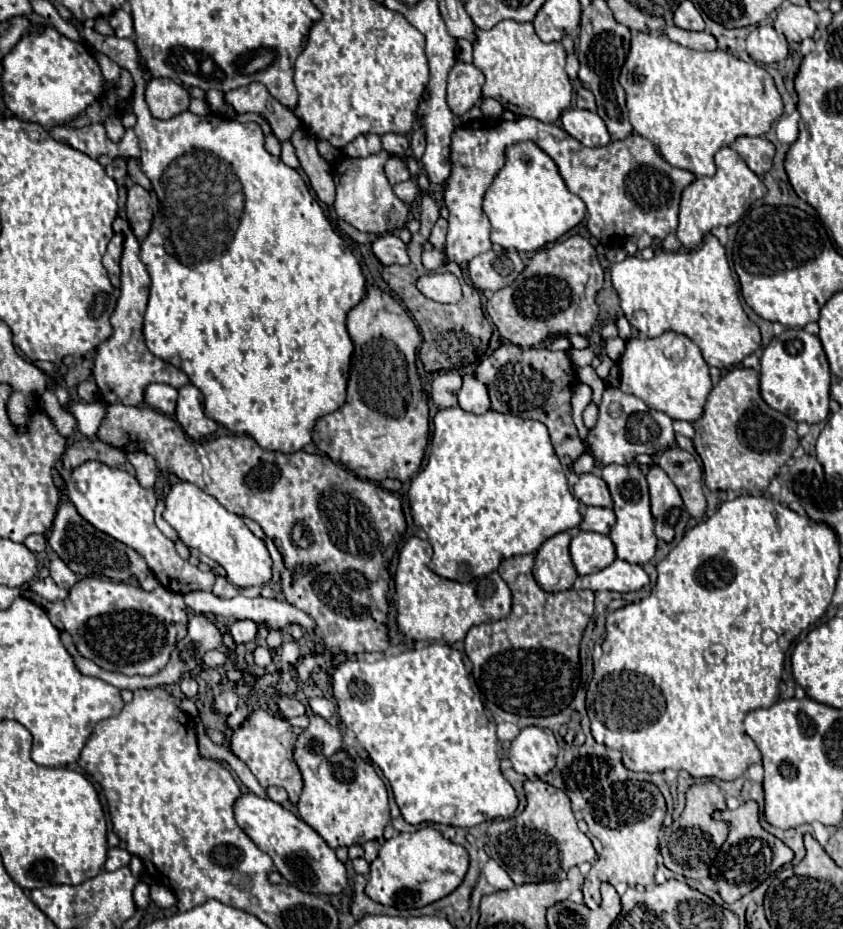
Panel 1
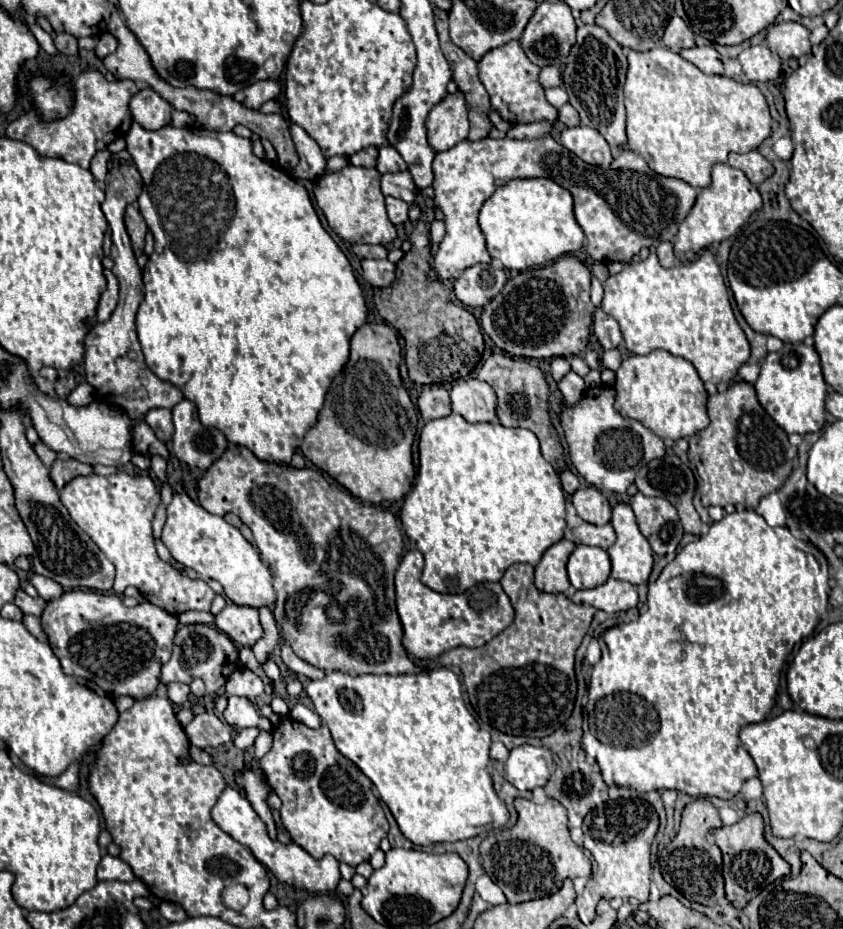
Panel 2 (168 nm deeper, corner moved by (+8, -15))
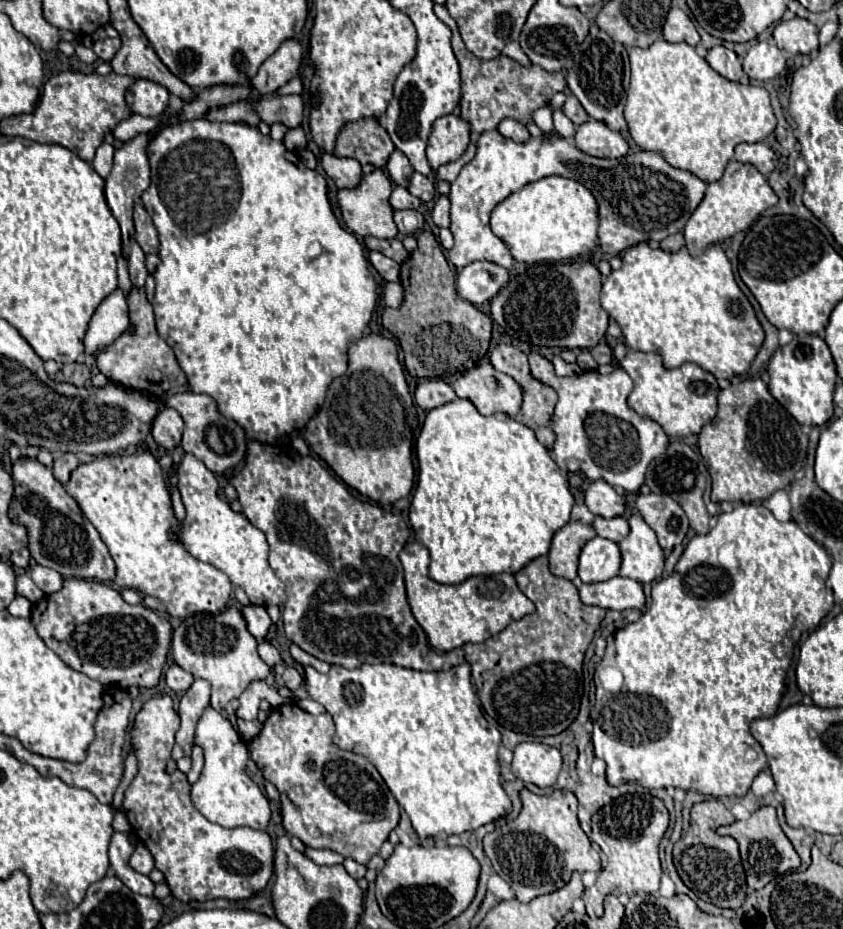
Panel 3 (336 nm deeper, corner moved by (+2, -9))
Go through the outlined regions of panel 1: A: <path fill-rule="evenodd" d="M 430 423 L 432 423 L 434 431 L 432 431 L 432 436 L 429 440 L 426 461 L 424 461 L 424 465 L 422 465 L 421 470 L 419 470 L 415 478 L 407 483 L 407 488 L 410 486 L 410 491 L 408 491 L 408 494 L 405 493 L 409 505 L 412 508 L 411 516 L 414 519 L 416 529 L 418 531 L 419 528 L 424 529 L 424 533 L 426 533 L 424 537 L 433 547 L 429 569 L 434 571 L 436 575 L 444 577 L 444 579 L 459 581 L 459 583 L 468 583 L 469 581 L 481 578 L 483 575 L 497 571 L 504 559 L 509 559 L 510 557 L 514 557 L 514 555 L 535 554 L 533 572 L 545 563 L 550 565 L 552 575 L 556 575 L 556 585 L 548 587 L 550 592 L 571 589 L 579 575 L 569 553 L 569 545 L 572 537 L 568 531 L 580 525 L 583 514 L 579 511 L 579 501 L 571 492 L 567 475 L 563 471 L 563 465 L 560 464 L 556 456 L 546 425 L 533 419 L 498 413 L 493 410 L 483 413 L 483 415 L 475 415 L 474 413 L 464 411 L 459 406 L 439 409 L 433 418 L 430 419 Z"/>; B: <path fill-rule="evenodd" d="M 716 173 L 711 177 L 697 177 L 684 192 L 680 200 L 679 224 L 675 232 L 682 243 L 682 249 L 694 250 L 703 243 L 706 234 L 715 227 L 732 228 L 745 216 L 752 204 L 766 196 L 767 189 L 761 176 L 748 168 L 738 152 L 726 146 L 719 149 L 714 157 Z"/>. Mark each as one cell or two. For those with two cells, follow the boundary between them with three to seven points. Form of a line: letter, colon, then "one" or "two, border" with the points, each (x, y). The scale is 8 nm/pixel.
A: two, border (567, 532), (560, 531), (550, 536), (535, 553)
B: one

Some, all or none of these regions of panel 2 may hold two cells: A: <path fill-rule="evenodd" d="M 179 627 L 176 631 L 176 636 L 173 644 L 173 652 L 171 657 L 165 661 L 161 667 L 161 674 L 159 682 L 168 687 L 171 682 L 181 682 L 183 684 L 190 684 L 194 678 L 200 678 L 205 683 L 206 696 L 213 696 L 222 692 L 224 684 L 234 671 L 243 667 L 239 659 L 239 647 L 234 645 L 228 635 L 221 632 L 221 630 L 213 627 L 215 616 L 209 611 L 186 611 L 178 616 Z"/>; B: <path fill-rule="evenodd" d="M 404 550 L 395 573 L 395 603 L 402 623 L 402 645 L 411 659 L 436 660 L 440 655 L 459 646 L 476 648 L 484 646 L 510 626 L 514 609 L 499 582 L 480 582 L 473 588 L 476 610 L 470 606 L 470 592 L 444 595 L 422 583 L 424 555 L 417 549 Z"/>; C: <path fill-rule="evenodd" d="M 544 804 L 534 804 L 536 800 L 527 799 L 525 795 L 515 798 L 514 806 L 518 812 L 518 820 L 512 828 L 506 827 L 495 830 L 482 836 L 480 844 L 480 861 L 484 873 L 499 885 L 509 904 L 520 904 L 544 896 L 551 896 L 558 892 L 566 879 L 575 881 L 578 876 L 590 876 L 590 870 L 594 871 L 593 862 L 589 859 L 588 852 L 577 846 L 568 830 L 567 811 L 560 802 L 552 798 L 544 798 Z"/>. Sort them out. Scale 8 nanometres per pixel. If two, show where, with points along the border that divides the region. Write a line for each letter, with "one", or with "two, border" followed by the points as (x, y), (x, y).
A: two, border (179, 625), (185, 623), (207, 623), (212, 626)
B: one
C: one

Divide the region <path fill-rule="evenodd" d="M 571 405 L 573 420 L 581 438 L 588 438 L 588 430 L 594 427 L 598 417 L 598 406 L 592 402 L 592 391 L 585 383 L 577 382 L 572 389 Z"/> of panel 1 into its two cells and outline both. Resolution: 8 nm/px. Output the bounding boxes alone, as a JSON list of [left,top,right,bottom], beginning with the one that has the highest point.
[[571,382,592,438],[583,400,598,429]]

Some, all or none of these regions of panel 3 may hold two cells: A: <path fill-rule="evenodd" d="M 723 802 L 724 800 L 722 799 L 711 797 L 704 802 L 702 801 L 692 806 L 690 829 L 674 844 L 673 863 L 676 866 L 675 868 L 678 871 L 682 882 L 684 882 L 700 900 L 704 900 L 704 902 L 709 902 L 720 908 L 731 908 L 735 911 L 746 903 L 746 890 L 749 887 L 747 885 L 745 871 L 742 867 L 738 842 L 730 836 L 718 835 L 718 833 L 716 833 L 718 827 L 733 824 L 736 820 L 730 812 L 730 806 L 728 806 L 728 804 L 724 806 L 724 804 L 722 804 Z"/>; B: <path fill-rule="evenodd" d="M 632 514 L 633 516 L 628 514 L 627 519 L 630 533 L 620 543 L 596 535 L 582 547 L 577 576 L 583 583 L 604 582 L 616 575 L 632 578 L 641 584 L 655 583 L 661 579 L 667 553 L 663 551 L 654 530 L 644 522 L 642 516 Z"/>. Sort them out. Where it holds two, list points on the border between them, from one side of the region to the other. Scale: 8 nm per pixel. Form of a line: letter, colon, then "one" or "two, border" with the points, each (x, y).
A: one
B: two, border (618, 543), (620, 552), (619, 574)

